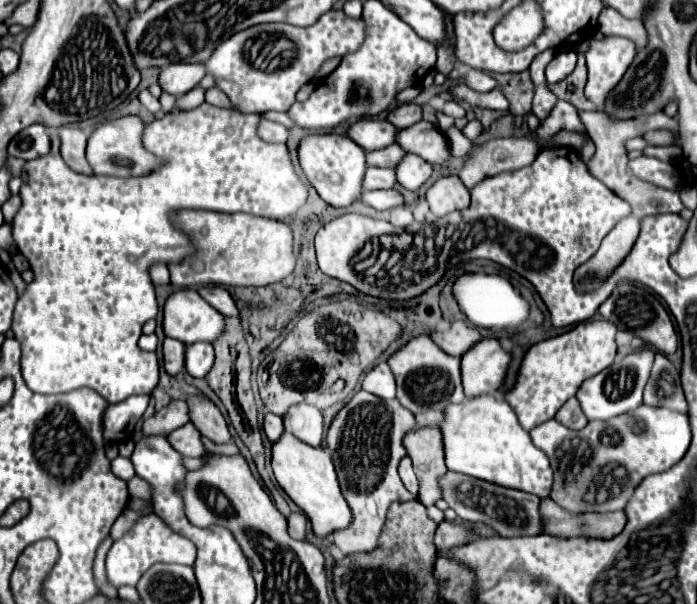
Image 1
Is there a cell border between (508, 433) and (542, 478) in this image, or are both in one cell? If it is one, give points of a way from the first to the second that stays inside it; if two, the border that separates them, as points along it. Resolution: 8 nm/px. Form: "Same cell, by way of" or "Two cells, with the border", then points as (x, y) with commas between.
Same cell, by way of (538, 482)

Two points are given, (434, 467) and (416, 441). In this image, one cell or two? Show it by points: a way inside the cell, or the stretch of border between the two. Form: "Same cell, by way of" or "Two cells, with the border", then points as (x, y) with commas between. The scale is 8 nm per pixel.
Same cell, by way of (431, 452)

